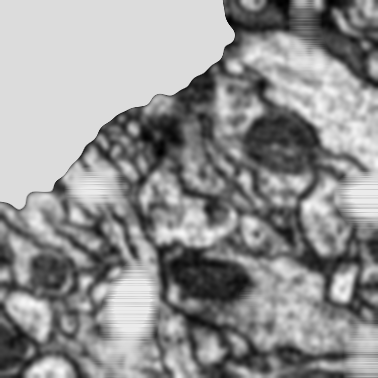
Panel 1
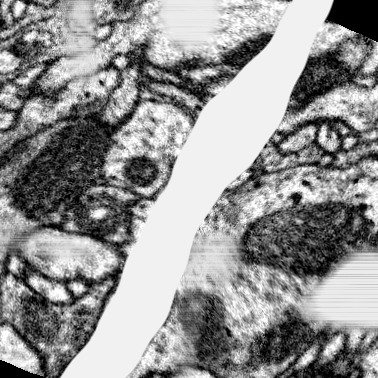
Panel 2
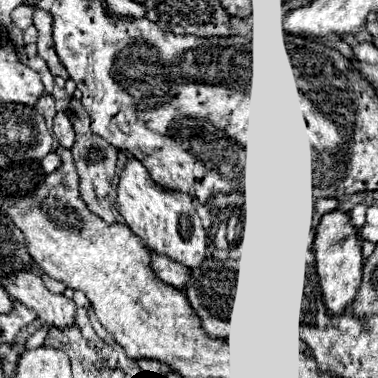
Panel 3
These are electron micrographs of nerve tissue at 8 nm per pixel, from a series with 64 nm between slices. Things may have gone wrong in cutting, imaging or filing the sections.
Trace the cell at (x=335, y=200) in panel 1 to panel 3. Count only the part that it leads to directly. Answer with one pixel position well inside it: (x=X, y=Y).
(x=339, y=258)

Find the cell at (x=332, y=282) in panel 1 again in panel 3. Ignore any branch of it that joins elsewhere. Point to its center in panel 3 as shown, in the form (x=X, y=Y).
(x=377, y=226)

